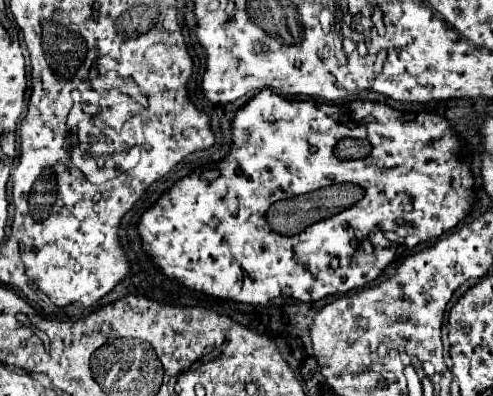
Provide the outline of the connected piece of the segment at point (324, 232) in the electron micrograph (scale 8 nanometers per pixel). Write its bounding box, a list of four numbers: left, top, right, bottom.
[138,90,476,304]

